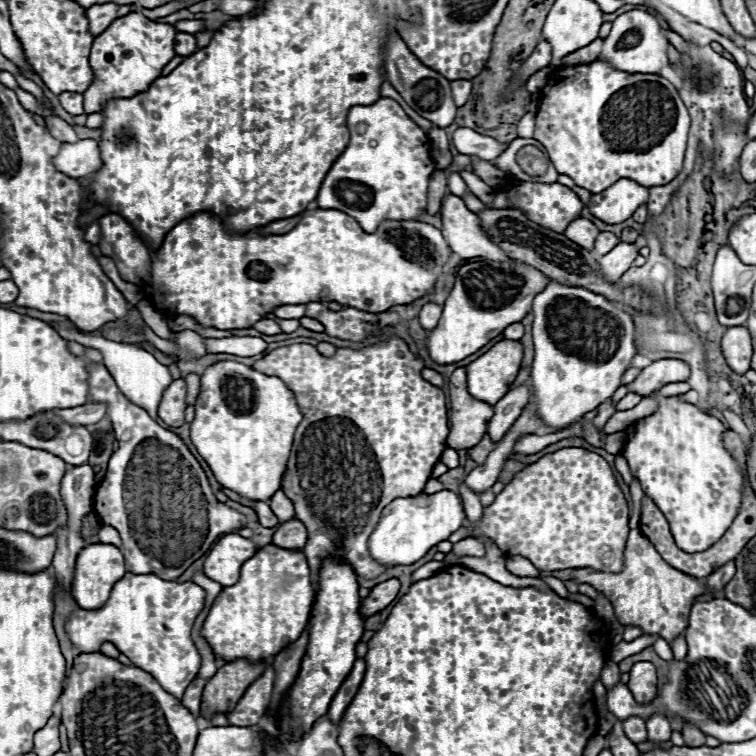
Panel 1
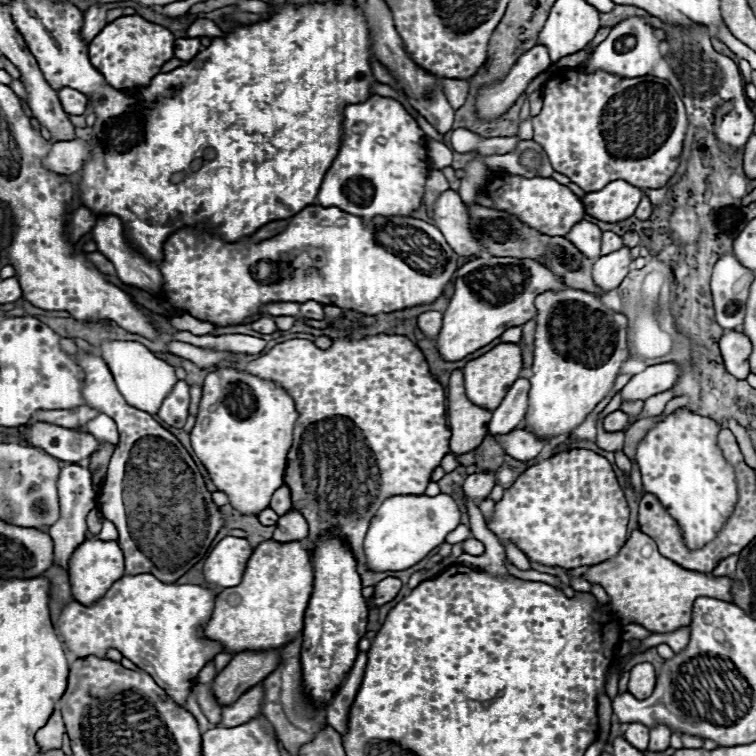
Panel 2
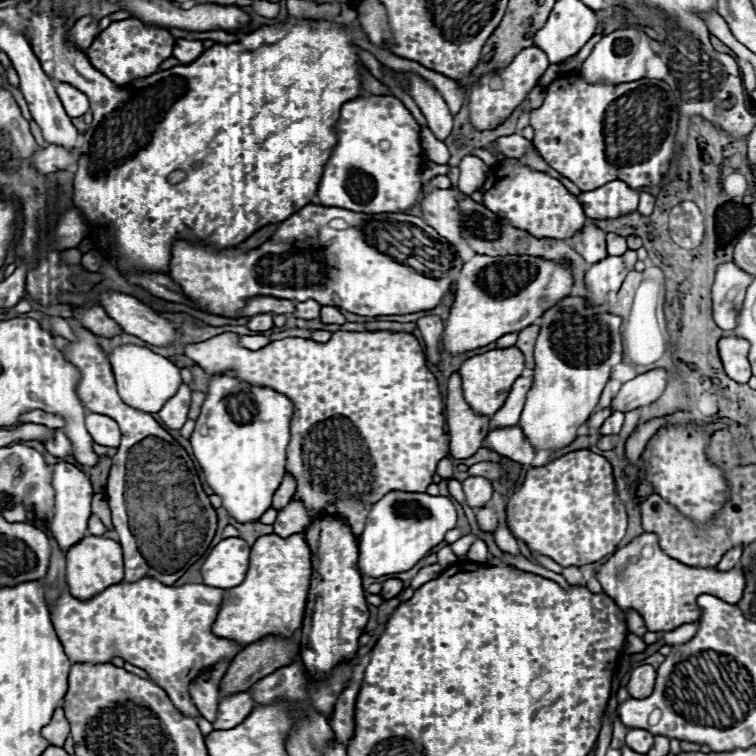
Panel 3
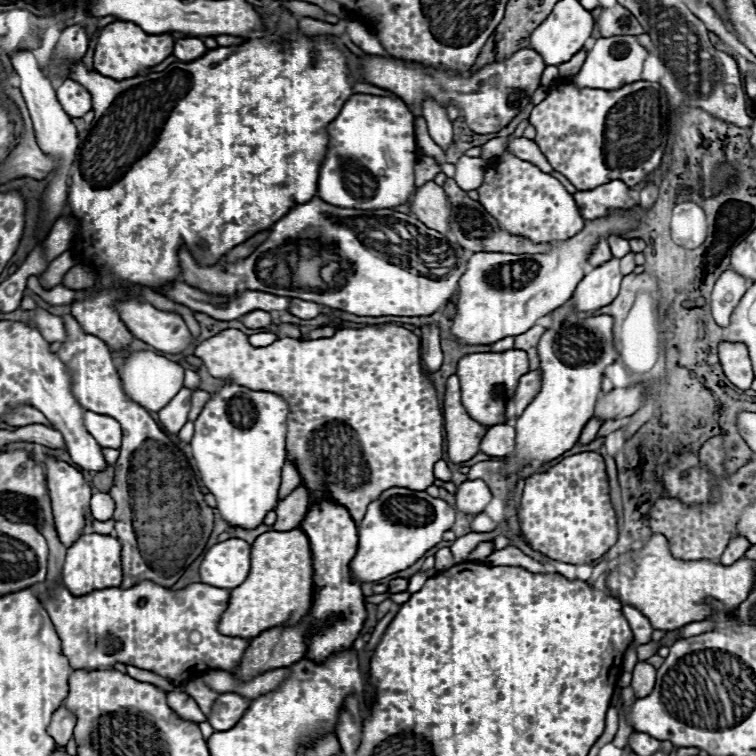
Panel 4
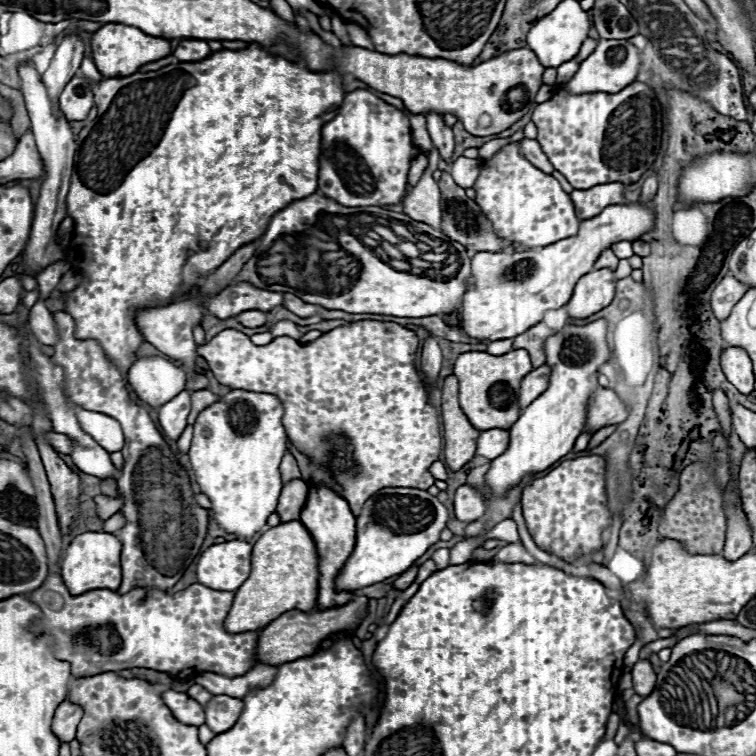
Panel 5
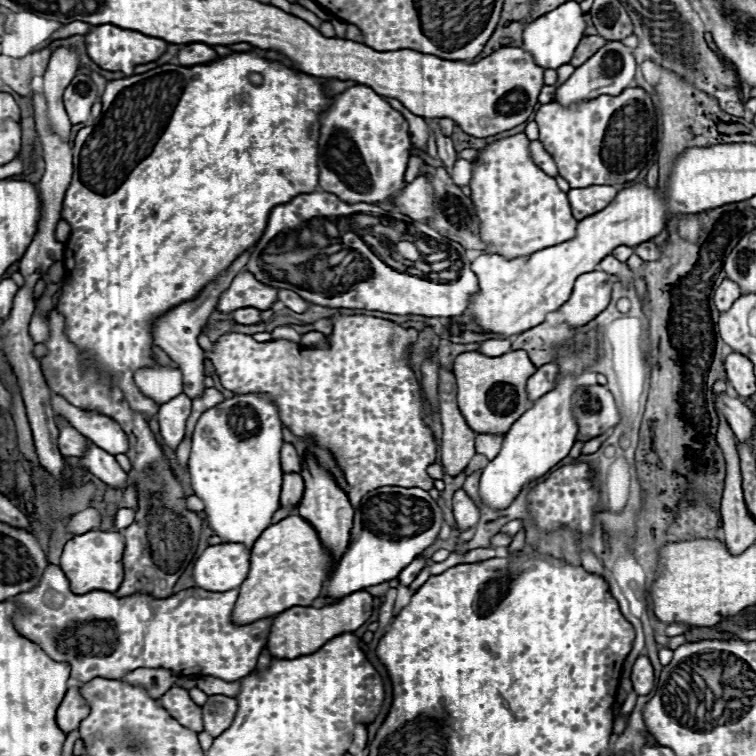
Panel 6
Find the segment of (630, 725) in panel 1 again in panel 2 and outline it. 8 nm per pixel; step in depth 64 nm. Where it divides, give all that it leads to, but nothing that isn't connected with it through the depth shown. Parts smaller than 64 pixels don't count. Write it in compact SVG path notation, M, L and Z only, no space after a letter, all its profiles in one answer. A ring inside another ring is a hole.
M638 722L628 724L628 726L626 726L626 730L624 730L624 738L626 738L632 746L636 746L638 750L642 750L642 752L644 752L644 750L648 748L650 728L646 728L646 726L638 724Z

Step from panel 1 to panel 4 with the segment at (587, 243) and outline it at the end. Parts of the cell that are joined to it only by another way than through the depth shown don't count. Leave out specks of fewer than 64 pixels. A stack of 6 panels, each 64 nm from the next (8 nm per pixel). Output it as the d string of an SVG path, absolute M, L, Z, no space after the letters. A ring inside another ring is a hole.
M600 240L590 256L590 264L592 266L600 266L600 262L608 262L608 258L614 258L612 252L610 252L610 246L606 240Z

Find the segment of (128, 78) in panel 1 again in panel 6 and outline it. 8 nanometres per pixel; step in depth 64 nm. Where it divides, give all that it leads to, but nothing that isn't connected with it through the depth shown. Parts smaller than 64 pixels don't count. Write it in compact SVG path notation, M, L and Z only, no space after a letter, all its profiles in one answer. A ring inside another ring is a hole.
M104 24L104 26L92 26L86 32L86 50L88 50L88 56L92 58L92 62L96 62L102 70L124 72L128 76L128 74L132 74L134 66L148 64L148 62L154 62L156 58L160 58L166 50L166 42L160 38L140 34L136 30L124 30L118 26Z

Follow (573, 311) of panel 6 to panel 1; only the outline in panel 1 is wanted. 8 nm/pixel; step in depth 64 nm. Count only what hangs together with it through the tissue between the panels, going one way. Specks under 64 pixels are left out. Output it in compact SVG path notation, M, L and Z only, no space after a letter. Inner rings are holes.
M620 242L608 254L598 258L600 272L604 274L604 278L608 278L608 282L618 282L622 278L622 274L632 266L636 256L638 256L638 252L636 252L634 244Z

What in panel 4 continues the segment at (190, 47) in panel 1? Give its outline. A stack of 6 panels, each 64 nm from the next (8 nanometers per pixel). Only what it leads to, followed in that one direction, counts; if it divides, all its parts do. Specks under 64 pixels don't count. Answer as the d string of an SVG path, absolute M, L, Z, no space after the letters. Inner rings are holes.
M184 38L184 40L178 40L174 46L174 56L180 62L192 62L192 60L204 56L206 52L208 52L208 48L204 46L204 42L200 38Z

